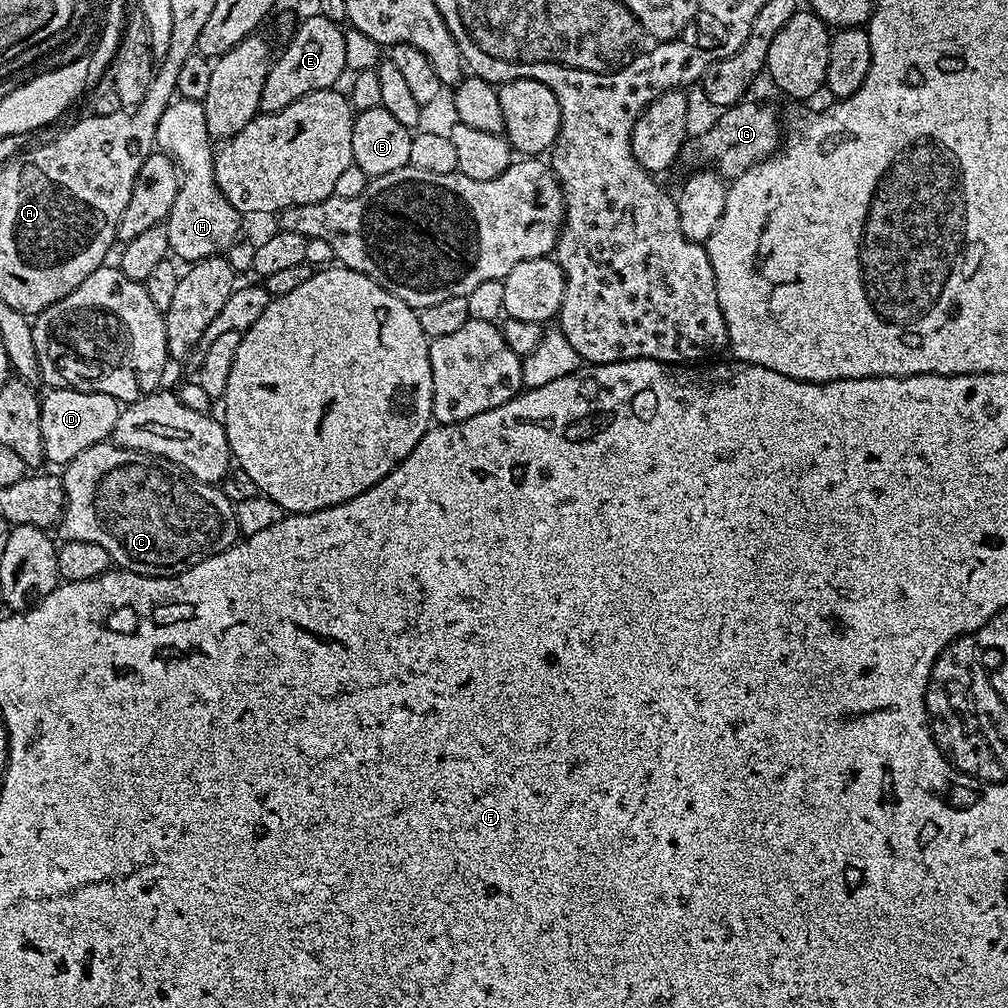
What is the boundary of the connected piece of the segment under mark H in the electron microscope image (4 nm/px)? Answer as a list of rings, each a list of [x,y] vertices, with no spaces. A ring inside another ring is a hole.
[[[190,98],[171,100],[166,110],[162,110],[162,118],[158,118],[156,148],[175,162],[180,174],[178,196],[174,198],[174,206],[166,221],[169,253],[177,261],[187,262],[227,253],[228,247],[241,235],[242,213],[224,197],[216,185],[214,148],[206,130],[203,103]]]

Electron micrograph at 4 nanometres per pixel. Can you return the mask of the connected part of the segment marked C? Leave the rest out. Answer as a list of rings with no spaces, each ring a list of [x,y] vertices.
[[[105,442],[90,446],[90,450],[82,450],[78,458],[71,460],[62,472],[64,488],[64,507],[63,516],[58,525],[58,532],[64,540],[81,540],[82,542],[98,542],[98,546],[106,549],[106,554],[110,554],[113,565],[117,569],[133,572],[139,576],[177,576],[210,558],[219,552],[225,552],[237,543],[240,536],[240,527],[236,521],[236,506],[233,497],[228,497],[223,492],[223,487],[207,484],[201,480],[194,479],[185,473],[183,468],[177,464],[172,464],[162,456],[151,456],[145,452],[135,451],[133,449],[122,448],[115,442]]]

